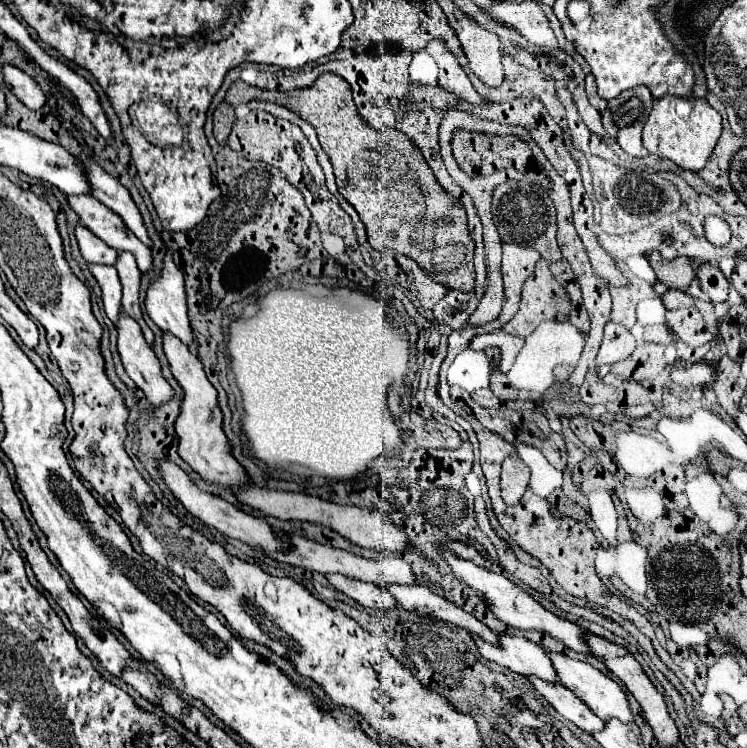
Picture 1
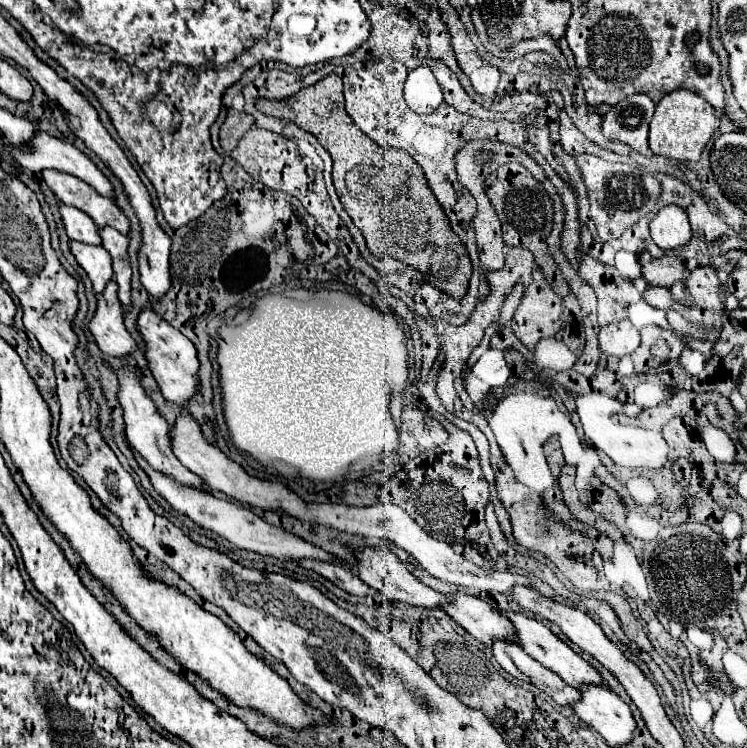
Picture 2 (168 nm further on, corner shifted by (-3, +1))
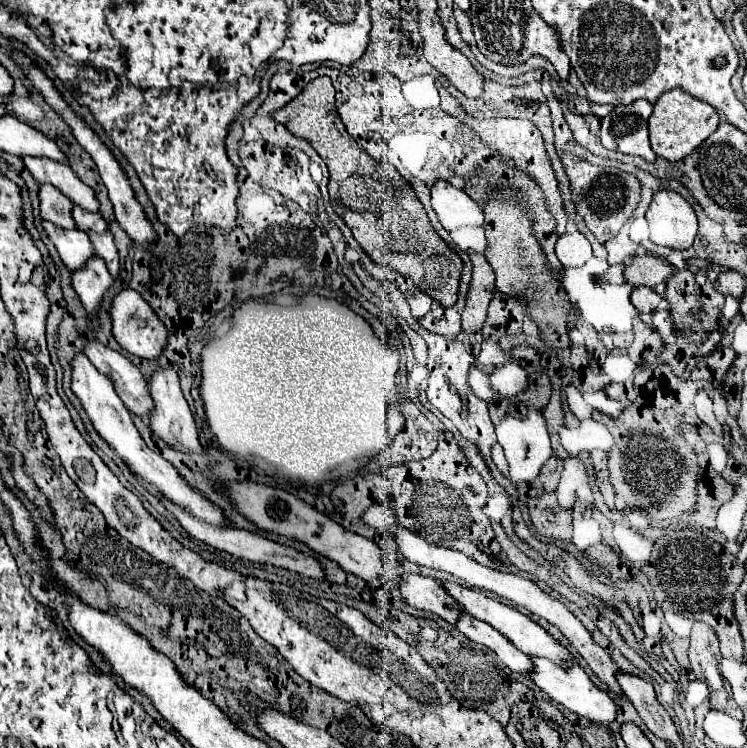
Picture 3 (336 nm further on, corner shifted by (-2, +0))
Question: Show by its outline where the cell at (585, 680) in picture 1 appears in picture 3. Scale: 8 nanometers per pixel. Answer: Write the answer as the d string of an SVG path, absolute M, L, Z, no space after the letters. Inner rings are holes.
M442 581L442 587L446 589L446 593L472 617L476 619L482 619L486 621L488 625L492 625L494 629L498 629L510 643L514 643L522 653L526 655L542 655L542 657L548 657L548 659L554 659L554 661L564 661L564 659L572 659L572 655L558 643L552 639L552 635L548 635L538 623L534 623L530 617L522 615L520 611L488 597L484 591L480 589L468 589L468 587L460 587L456 583L448 583L448 581Z

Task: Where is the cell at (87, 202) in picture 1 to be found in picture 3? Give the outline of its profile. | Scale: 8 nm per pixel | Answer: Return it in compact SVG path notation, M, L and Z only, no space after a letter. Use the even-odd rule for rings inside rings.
M22 155L20 159L38 183L50 183L60 193L64 193L72 203L78 203L80 207L86 207L88 211L94 213L98 211L94 189L84 185L66 163L56 163L48 161L46 157L30 157L30 155Z

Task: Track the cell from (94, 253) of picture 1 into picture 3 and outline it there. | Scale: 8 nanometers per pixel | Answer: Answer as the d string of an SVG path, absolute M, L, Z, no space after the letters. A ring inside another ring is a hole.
M42 183L38 187L38 199L40 199L42 219L58 223L58 227L74 227L74 223L70 219L72 201L66 199L56 187L50 187L48 183Z

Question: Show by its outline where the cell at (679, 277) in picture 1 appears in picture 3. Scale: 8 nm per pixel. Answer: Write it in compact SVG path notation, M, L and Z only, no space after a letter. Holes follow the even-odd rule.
M642 255L642 257L632 257L630 265L624 269L624 277L630 285L634 287L650 287L654 289L658 283L664 283L666 277L670 277L674 271L668 265L666 259L656 257L656 255Z

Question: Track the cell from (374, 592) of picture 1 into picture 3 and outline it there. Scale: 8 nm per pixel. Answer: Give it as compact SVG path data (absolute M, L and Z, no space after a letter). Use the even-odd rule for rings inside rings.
M130 469L130 473L136 477L136 481L138 481L144 489L148 489L150 495L154 495L154 497L178 519L178 523L180 523L194 539L198 539L198 541L202 541L202 543L206 543L206 545L210 545L210 547L214 547L214 549L226 551L226 553L230 553L230 555L234 555L234 557L238 557L238 559L248 559L248 561L254 561L254 563L268 563L268 565L282 567L282 569L288 569L288 571L292 571L292 573L300 573L300 575L316 577L316 579L320 579L320 577L324 575L324 569L320 567L320 563L318 563L316 559L312 559L310 555L306 555L306 553L302 553L302 551L296 551L296 549L292 549L292 547L278 545L278 543L274 543L274 541L270 541L270 539L266 539L266 537L262 537L262 535L256 535L256 533L250 533L250 531L244 531L244 529L210 525L210 523L206 523L206 521L202 521L202 519L190 515L190 511L186 511L184 507L172 503L172 501L170 501L168 497L164 497L152 483L148 483L144 477L140 477L140 475L134 473L132 469Z

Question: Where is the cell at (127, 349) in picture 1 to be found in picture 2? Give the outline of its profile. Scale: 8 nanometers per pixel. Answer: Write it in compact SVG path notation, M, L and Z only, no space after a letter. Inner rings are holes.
M109 282L107 290L101 296L97 296L97 300L99 300L97 312L89 324L93 340L107 356L113 356L113 358L133 356L133 352L137 352L137 342L125 328L115 282Z

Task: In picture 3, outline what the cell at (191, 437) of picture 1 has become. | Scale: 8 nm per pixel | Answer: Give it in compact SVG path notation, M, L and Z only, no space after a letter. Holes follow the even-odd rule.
M122 289L112 299L110 319L112 319L114 339L120 343L122 349L130 351L132 355L138 355L138 357L144 357L144 359L156 359L162 353L162 349L166 347L168 329L164 327L164 323L158 319L158 315L142 299L142 295L138 291L134 291L134 289Z

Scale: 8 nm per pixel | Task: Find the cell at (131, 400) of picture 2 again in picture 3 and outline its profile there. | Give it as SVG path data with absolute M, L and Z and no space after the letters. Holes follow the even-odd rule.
M90 339L86 343L84 355L92 361L98 371L102 371L114 383L114 389L126 409L142 419L148 419L152 399L150 395L146 395L146 379L138 371L138 367L128 357L102 345L96 339Z

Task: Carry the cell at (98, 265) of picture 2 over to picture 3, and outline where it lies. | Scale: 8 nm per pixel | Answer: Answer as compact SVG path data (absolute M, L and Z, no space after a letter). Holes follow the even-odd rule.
M42 221L42 229L48 233L48 239L56 245L58 255L68 269L80 267L90 255L94 255L94 247L90 247L90 239L86 239L84 231L62 229L50 221Z

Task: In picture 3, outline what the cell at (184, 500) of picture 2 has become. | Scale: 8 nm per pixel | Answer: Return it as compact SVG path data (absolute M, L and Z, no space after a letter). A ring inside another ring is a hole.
M74 353L72 361L70 361L70 367L72 367L72 381L70 381L70 389L72 393L78 397L82 409L86 411L86 415L90 417L94 429L98 431L98 435L130 465L134 467L134 471L138 471L138 475L142 475L144 479L150 479L150 483L154 483L162 495L170 495L170 499L174 499L174 503L182 503L182 507L186 507L190 513L198 515L198 519L206 519L208 523L220 523L222 527L226 527L226 517L222 515L222 511L210 503L206 497L202 497L200 493L196 493L180 475L178 471L166 461L162 459L160 455L156 455L146 443L144 439L140 437L138 429L134 427L132 419L130 419L130 413L128 409L124 407L124 403L120 401L120 397L116 395L110 379L100 373L90 361L86 355L82 353Z

